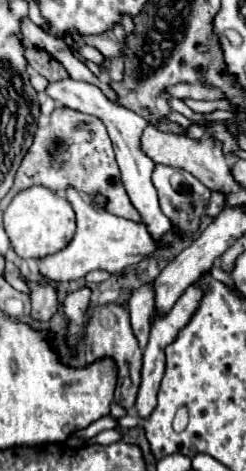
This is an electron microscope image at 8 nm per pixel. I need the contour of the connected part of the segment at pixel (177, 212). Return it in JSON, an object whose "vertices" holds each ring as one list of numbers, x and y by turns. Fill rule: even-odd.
{"vertices":[[159,163,153,171,153,185,159,193,161,209,175,225,175,231,179,235,197,231,203,217,203,199,207,199,207,187,191,173]]}

